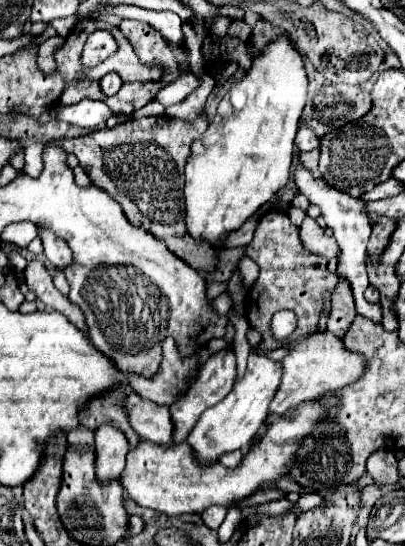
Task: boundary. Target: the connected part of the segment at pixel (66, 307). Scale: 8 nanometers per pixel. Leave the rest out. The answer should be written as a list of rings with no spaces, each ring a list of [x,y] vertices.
[[[31,261],[29,263],[29,267],[25,269],[25,283],[37,295],[37,299],[41,299],[47,307],[51,307],[51,309],[55,309],[59,313],[65,313],[69,317],[69,321],[75,323],[85,335],[89,333],[83,311],[55,289],[53,277],[51,277],[51,273],[45,269],[45,265],[41,261]]]

